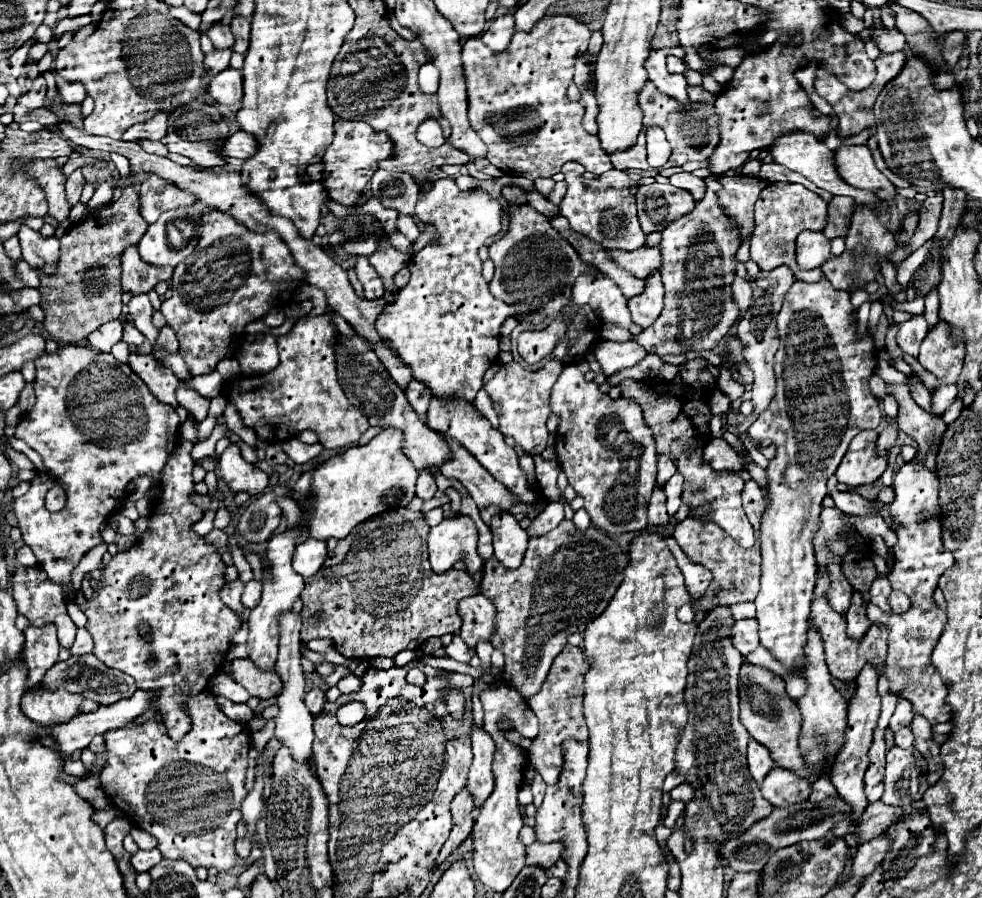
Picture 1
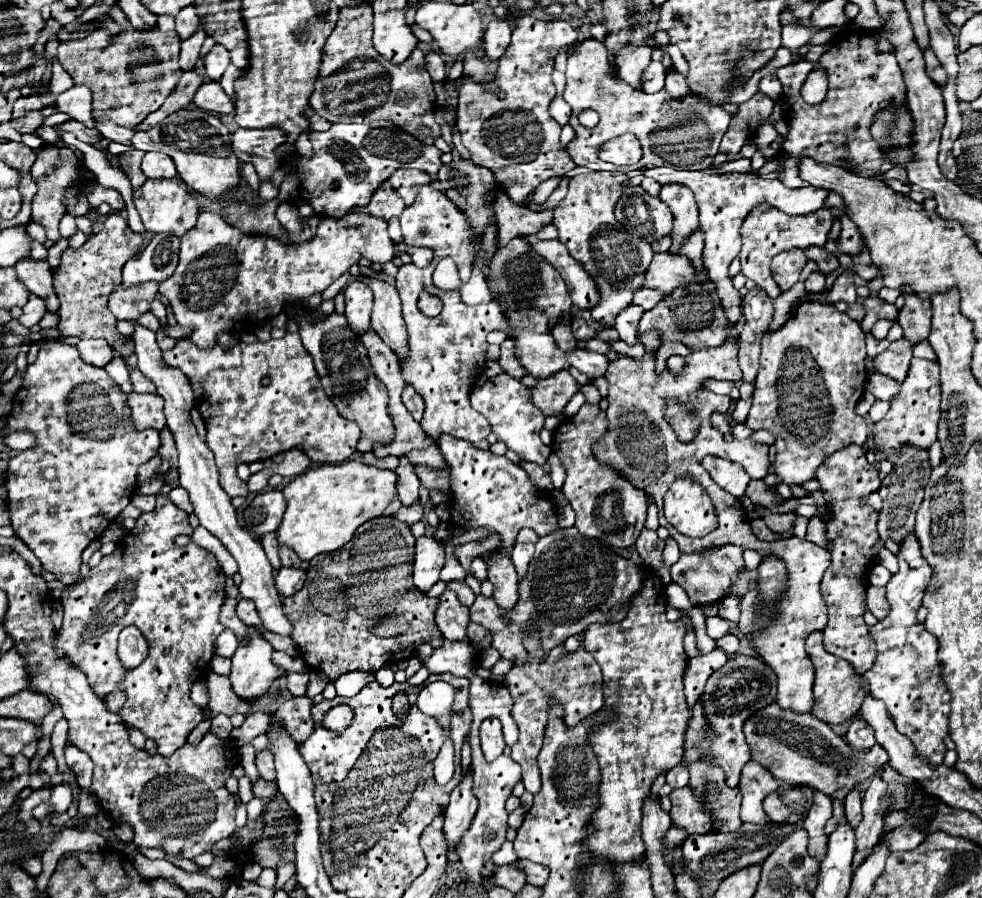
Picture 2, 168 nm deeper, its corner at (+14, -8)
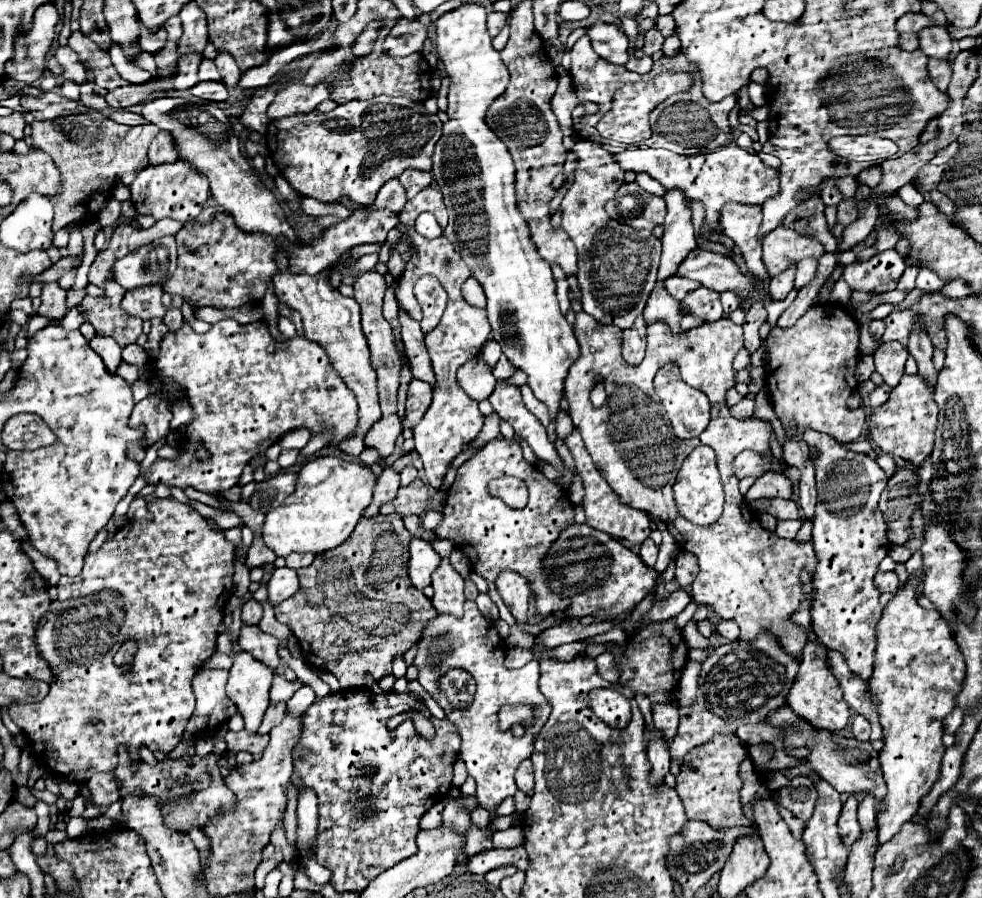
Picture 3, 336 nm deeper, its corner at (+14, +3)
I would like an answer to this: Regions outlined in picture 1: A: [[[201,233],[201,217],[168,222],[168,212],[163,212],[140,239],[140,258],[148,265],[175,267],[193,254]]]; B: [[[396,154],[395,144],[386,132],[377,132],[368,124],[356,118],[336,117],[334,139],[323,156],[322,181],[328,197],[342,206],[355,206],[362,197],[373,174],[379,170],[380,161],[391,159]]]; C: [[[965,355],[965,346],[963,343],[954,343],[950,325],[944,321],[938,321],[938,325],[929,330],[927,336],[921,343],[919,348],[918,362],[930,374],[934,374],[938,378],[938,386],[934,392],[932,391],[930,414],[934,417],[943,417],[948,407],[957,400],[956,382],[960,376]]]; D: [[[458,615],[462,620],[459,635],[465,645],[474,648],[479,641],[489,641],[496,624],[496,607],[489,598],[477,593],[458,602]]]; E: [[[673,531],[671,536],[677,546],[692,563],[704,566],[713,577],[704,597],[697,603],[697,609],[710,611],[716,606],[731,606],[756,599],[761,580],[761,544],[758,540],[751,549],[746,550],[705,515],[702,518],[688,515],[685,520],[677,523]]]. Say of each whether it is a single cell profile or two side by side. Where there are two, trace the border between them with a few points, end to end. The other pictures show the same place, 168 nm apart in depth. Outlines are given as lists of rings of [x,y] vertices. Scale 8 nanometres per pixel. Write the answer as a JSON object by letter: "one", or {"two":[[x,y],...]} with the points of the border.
{"A":"one","B":"one","C":"one","D":"one","E":"one"}

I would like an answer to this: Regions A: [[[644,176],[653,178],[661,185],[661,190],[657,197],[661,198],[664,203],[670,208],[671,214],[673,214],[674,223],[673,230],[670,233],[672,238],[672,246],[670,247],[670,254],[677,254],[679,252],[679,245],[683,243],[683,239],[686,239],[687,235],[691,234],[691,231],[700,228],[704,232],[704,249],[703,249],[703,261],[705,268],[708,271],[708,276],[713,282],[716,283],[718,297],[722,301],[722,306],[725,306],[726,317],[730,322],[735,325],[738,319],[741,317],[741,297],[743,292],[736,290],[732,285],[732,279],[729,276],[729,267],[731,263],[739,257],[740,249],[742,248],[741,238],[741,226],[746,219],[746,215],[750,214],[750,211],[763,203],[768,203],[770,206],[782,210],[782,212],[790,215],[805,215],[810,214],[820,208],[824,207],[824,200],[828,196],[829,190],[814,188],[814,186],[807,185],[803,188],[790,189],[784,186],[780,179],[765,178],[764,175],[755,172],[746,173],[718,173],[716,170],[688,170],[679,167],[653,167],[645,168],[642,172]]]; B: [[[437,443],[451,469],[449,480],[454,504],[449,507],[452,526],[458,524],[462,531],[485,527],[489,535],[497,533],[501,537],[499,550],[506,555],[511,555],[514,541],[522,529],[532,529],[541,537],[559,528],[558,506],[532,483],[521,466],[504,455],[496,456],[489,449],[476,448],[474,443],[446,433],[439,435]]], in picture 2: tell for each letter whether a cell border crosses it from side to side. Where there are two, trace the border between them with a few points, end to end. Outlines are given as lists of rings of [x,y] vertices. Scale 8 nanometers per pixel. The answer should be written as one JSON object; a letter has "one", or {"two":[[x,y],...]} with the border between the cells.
{"A":{"two":[[661,185],[669,182],[682,183],[691,191],[697,205],[699,226]]},"B":"one"}

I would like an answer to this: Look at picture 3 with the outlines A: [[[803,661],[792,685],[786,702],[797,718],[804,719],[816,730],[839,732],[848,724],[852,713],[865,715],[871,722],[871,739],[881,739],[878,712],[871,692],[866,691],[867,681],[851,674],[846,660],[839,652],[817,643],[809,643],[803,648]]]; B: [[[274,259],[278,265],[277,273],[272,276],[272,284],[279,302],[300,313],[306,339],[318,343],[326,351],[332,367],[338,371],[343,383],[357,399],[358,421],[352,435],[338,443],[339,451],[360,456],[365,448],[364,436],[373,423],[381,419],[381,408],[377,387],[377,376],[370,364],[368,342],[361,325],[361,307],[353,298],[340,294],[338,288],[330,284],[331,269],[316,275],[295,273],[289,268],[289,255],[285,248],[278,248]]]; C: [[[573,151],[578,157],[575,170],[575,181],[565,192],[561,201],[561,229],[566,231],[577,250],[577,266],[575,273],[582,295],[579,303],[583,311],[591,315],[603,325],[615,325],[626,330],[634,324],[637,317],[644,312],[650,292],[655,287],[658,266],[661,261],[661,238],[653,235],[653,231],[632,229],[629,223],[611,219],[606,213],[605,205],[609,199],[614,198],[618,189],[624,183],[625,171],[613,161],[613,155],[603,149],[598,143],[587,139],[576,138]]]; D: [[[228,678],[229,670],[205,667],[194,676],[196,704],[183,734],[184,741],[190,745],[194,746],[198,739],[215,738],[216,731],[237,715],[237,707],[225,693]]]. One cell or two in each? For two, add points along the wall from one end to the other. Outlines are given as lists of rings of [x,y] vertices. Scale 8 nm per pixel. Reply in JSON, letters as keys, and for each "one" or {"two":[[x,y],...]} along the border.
{"A":{"two":[[826,649],[827,666],[842,691],[843,700],[852,712]]},"B":"one","C":"one","D":"one"}

